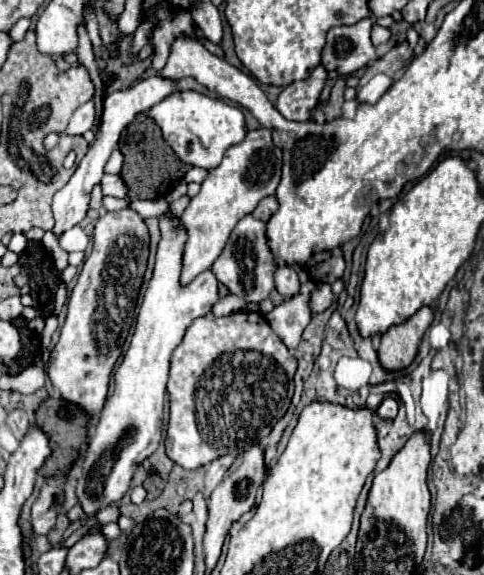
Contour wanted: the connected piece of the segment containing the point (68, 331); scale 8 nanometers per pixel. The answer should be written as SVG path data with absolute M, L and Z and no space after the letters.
M131 207L107 211L97 221L93 251L85 259L79 279L71 291L61 337L55 345L47 371L53 389L57 389L65 401L75 403L87 413L87 429L99 421L99 413L107 399L111 371L123 353L123 343L135 317L135 303L147 269L147 255L149 231L141 215Z

